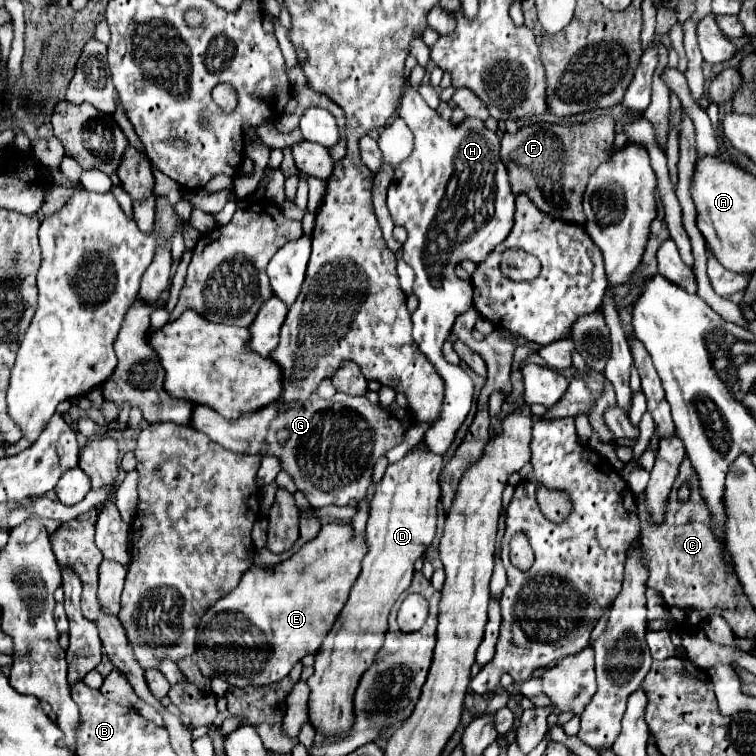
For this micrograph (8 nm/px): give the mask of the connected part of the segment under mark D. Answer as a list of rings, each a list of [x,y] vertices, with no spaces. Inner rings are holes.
[[[415,447],[401,461],[391,463],[387,467],[385,477],[375,487],[375,495],[371,499],[371,511],[367,521],[367,545],[369,551],[363,559],[363,571],[355,581],[355,587],[349,593],[349,599],[333,623],[333,629],[325,637],[321,653],[315,655],[315,673],[307,679],[309,685],[309,719],[315,729],[321,733],[347,733],[349,725],[353,725],[353,689],[357,689],[357,681],[365,667],[373,663],[375,653],[381,649],[385,633],[387,633],[387,617],[391,605],[397,597],[409,587],[413,579],[413,565],[417,557],[425,553],[435,537],[437,527],[437,505],[441,497],[439,489],[439,473],[443,469],[443,457],[435,455],[427,449]]]

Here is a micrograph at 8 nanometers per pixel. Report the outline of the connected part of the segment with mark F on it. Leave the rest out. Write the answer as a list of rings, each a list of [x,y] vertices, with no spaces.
[[[599,115],[583,125],[537,125],[523,127],[515,135],[505,133],[501,137],[501,161],[507,167],[511,191],[517,197],[525,193],[543,213],[559,215],[561,221],[583,225],[583,193],[589,177],[597,167],[609,161],[609,153],[615,139],[615,119]]]

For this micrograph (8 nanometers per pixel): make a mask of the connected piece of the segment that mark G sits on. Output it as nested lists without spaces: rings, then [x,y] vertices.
[[[335,393],[331,399],[321,399],[319,395],[311,395],[305,401],[277,401],[257,413],[247,413],[241,421],[227,421],[217,411],[195,405],[191,427],[209,435],[215,443],[223,445],[235,453],[251,453],[251,455],[273,455],[281,461],[281,469],[287,471],[297,489],[307,497],[307,501],[319,509],[327,505],[347,505],[351,499],[361,501],[371,483],[371,473],[375,461],[403,441],[407,429],[413,425],[413,417],[407,409],[397,407],[395,403],[389,407],[371,405],[365,395],[349,397],[347,393]]]

